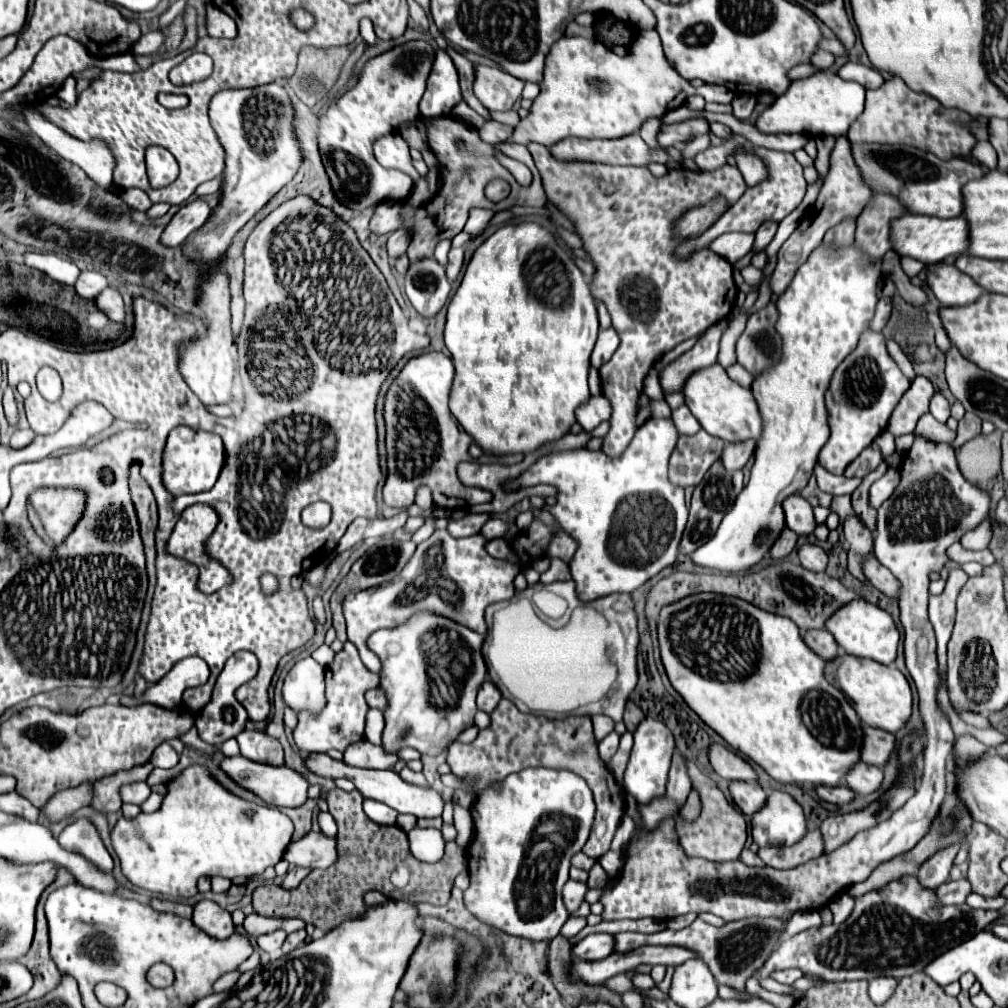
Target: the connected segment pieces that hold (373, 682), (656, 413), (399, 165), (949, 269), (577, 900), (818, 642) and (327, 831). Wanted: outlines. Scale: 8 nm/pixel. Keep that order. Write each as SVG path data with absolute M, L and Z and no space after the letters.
M346 641L344 649L336 653L334 663L326 669L326 705L320 713L298 713L298 725L294 729L294 743L300 751L306 753L326 753L330 749L344 751L350 743L356 743L364 737L364 721L368 705L364 693L372 687L378 687L380 677L368 669L358 657L356 647Z
M652 399L650 401L650 411L652 411L652 417L670 417L670 407L668 407L666 401Z
M388 133L388 137L380 137L374 145L374 157L386 169L406 171L410 177L414 177L414 181L420 179L420 175L412 167L408 143L400 137L400 133Z
M948 263L928 265L926 285L934 293L934 297L946 307L970 305L984 293L980 285L976 285L968 275Z
M569 879L563 887L562 896L564 905L568 909L568 913L576 913L580 903L584 901L584 893L588 890L588 886L582 882Z
M816 629L816 631L806 631L804 633L804 643L818 653L824 661L834 659L840 651L838 651L838 643L834 641L834 637L826 631L826 629Z
M322 812L318 814L318 824L321 831L328 837L337 837L338 827L337 824L329 812Z

